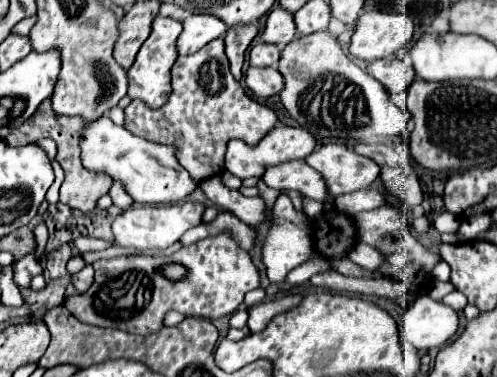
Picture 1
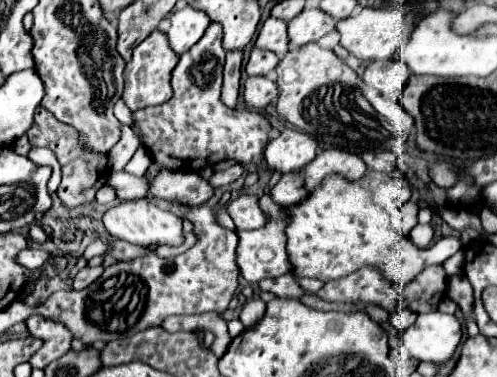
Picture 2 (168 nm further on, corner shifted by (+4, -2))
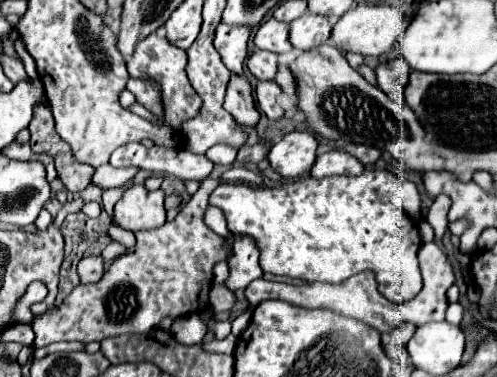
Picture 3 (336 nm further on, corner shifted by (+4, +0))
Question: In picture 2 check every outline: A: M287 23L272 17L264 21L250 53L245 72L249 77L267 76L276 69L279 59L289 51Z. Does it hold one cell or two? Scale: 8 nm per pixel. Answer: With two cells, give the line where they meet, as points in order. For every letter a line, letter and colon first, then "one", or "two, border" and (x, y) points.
A: two, border (254, 47), (267, 49), (278, 59)

